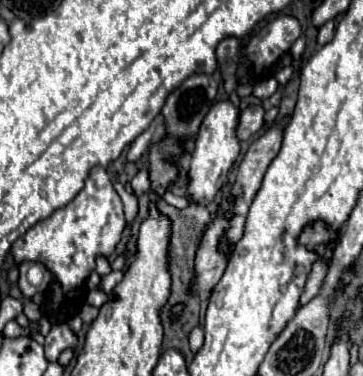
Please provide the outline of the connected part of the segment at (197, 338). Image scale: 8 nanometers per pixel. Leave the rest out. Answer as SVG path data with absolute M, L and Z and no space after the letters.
M201 325L195 327L189 335L189 344L191 349L196 353L204 342L204 330Z

